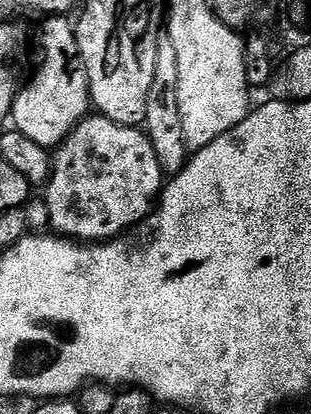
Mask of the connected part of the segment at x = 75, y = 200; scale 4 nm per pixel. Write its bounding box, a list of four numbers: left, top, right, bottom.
[41,115,165,243]

